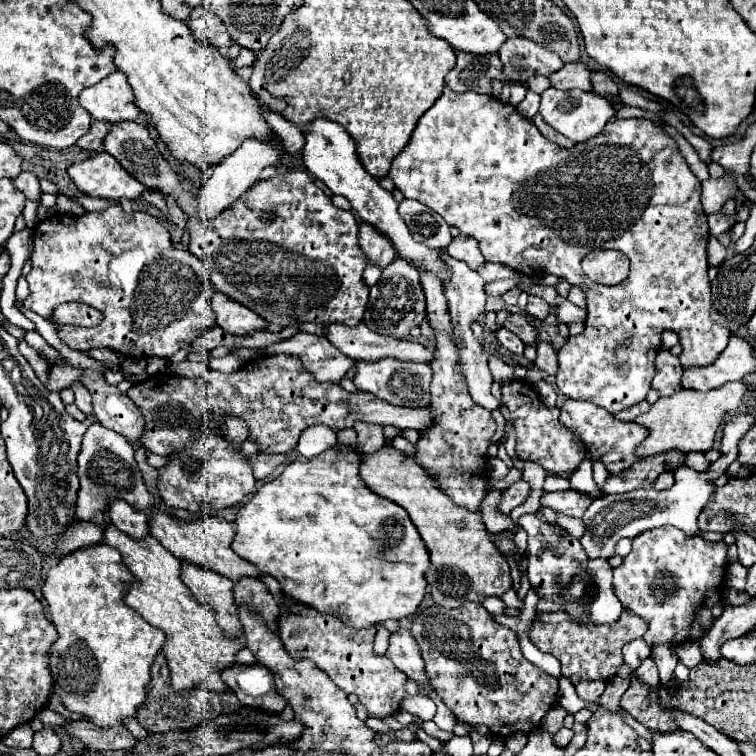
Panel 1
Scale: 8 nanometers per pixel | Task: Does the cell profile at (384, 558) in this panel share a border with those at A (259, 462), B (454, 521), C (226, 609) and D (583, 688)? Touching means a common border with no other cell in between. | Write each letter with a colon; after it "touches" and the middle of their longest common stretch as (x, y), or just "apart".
A: touches (276, 472)
B: touches (406, 513)
C: apart
D: apart

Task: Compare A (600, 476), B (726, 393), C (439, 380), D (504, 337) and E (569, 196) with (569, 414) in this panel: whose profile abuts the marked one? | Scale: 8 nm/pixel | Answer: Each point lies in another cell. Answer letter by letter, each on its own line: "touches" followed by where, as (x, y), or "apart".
A: touches (601, 462)
B: touches (643, 439)
C: apart
D: apart
E: touches (592, 403)

